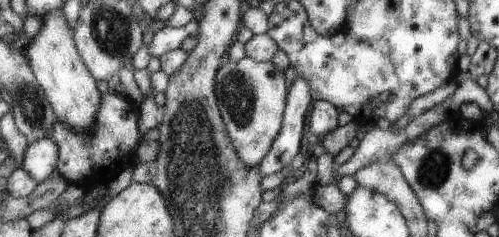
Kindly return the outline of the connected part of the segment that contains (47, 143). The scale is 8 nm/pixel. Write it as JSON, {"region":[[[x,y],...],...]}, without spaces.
{"region":[[[43,137],[26,146],[20,168],[26,171],[36,183],[39,183],[39,181],[49,178],[51,171],[56,168],[57,159],[56,143]]]}

